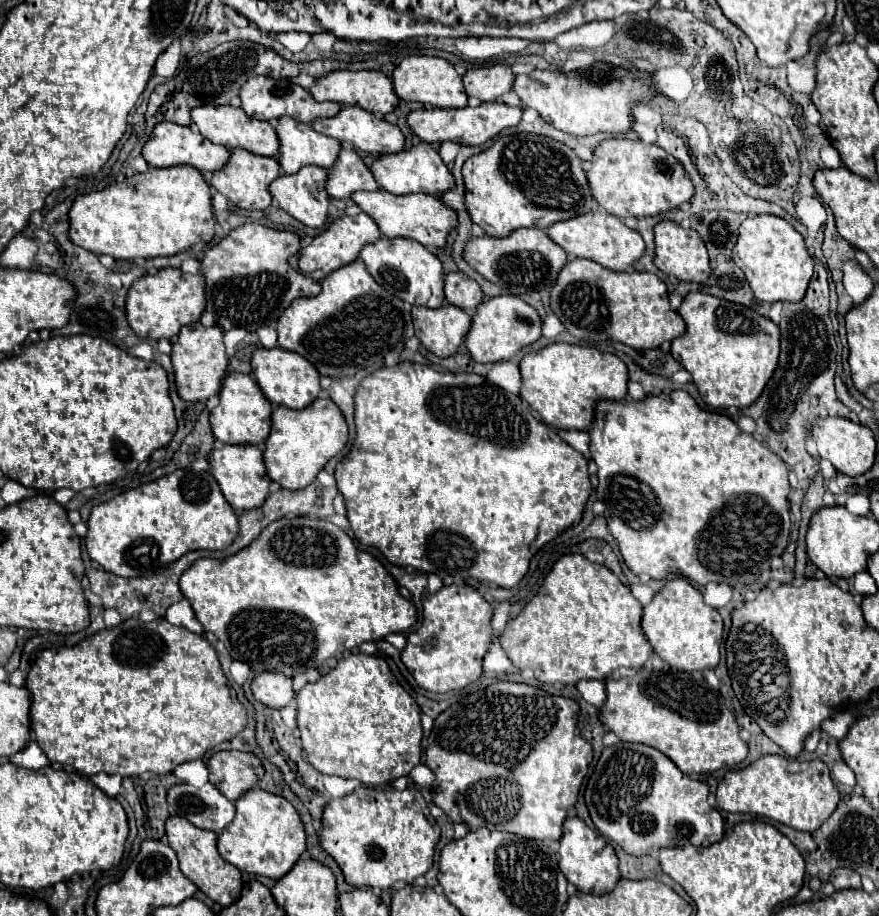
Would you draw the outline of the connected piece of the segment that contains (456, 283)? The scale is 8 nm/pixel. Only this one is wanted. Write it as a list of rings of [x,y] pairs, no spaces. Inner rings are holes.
[[[453,272],[445,276],[445,298],[457,308],[475,312],[477,306],[483,302],[483,292],[473,278],[461,272]]]

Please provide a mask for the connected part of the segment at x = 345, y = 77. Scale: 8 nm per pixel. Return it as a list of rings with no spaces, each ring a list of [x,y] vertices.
[[[335,70],[329,72],[327,76],[319,78],[317,84],[313,88],[309,88],[309,92],[313,94],[313,98],[317,102],[339,102],[343,106],[361,106],[373,114],[389,114],[395,110],[395,106],[399,104],[399,96],[393,90],[391,78],[379,70],[361,70],[361,72],[347,72],[347,70]]]

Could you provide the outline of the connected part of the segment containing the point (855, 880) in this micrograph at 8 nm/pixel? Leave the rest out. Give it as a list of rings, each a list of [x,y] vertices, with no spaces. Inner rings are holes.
[[[837,868],[837,872],[831,874],[829,882],[835,886],[835,890],[861,888],[861,876],[857,872],[853,872],[851,868]]]

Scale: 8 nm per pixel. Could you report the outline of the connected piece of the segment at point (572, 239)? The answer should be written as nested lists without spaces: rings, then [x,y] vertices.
[[[605,210],[589,212],[585,216],[563,220],[557,224],[551,224],[547,230],[549,238],[557,242],[567,254],[573,254],[577,258],[589,258],[593,262],[603,264],[609,270],[629,270],[643,254],[645,254],[645,242],[637,230],[627,228],[619,218],[607,214]]]

